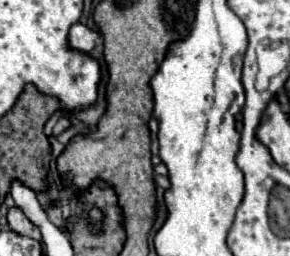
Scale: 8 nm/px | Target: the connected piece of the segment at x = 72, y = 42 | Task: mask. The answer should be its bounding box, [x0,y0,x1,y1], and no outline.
[68,23,98,53]

